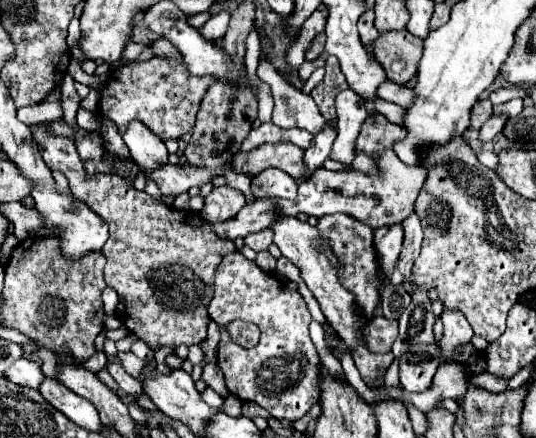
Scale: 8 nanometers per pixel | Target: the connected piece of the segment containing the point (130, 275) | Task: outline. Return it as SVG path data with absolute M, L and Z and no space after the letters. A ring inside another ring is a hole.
M44 123L30 125L30 131L34 135L34 141L40 147L40 155L44 163L50 169L62 171L70 183L72 195L84 201L92 211L96 211L110 225L110 239L102 247L102 253L108 259L104 267L104 279L108 287L112 287L120 295L128 317L136 319L136 323L140 325L140 327L128 327L128 329L132 329L136 337L146 341L152 349L160 345L168 345L174 349L178 345L202 343L206 339L208 321L210 321L208 305L214 295L216 267L224 255L236 251L236 245L232 241L224 241L218 235L214 235L210 225L204 219L200 219L200 215L196 215L194 211L180 211L176 207L166 207L158 199L150 197L146 191L138 191L130 187L130 183L122 183L122 179L116 175L102 173L102 175L94 175L88 181L82 159L78 151L72 149L74 139L54 135L50 127L46 127Z

